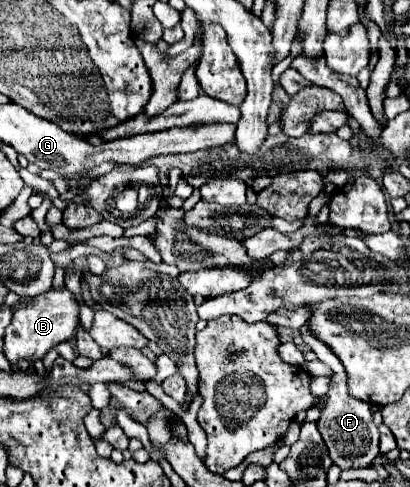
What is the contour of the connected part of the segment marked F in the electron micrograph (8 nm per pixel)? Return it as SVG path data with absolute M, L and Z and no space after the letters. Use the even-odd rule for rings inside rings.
M305 323L303 327L299 327L299 335L303 339L303 343L317 355L319 361L323 361L325 365L329 365L331 369L331 387L327 391L327 403L321 409L321 417L317 421L319 433L329 449L329 457L333 459L335 465L339 465L341 469L351 469L351 467L369 467L371 459L369 459L369 437L379 437L377 425L373 423L373 415L371 415L371 407L365 401L357 401L347 393L347 373L345 367L341 365L339 357L329 349L329 345L325 345L319 337L313 337L313 331L309 329L309 325Z

